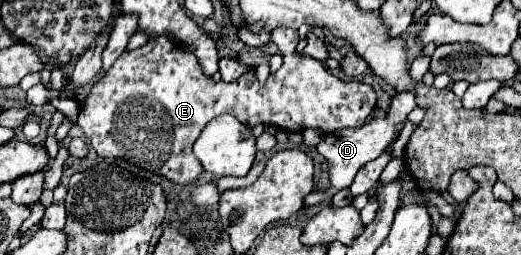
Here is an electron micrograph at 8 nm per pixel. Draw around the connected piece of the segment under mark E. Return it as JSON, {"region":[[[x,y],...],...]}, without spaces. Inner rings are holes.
{"region":[[[275,29],[271,33],[271,39],[275,45],[283,45],[283,65],[279,71],[271,73],[261,85],[253,71],[245,73],[233,83],[213,83],[213,79],[207,77],[203,69],[199,69],[199,59],[193,53],[187,53],[185,49],[175,49],[175,41],[171,41],[169,37],[151,37],[143,47],[125,51],[111,65],[111,69],[93,83],[87,99],[83,101],[77,123],[89,137],[91,147],[97,151],[99,157],[127,159],[147,171],[167,177],[173,183],[185,185],[193,183],[203,171],[199,159],[193,155],[193,143],[201,135],[205,125],[219,115],[229,113],[247,127],[263,123],[275,125],[289,133],[303,131],[307,127],[329,133],[333,129],[359,127],[367,121],[375,107],[375,91],[371,85],[365,85],[361,81],[341,81],[331,75],[321,61],[311,57],[299,57],[295,51],[297,31],[293,29]]]}

